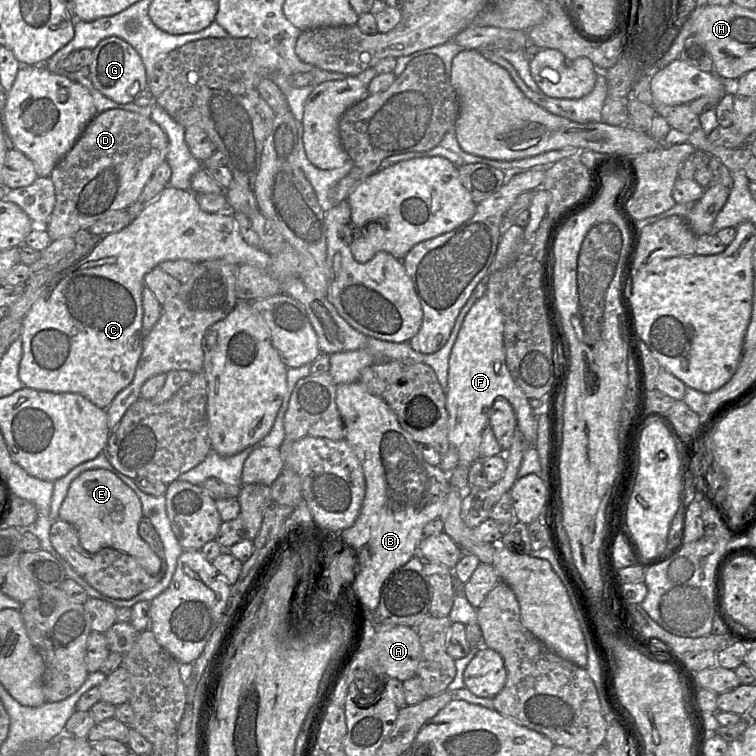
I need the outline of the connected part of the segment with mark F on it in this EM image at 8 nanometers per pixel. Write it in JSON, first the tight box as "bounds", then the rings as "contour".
{"bounds":[445,270,537,466],"contour":[[[504,270],[490,275],[484,295],[477,300],[464,318],[449,358],[448,385],[445,394],[448,412],[448,439],[450,446],[454,446],[458,451],[459,464],[464,466],[470,466],[474,461],[480,460],[479,446],[482,431],[489,424],[490,410],[498,397],[507,399],[512,405],[516,415],[517,428],[523,438],[530,445],[534,445],[537,439],[537,417],[529,404],[529,399],[516,385],[506,365],[503,315],[499,309],[503,277]]]}

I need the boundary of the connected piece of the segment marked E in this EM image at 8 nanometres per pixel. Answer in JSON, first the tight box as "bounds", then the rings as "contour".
{"bounds":[58,469,161,575],"contour":[[[106,469],[86,470],[70,484],[58,519],[70,523],[78,532],[81,546],[90,553],[111,547],[132,557],[151,575],[157,574],[161,560],[139,535],[142,504],[136,493]]]}

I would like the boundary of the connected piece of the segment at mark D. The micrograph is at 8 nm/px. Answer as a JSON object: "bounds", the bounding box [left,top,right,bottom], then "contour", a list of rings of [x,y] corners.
{"bounds":[45,108,168,241],"contour":[[[119,108],[97,113],[49,176],[55,187],[56,203],[45,229],[52,241],[81,235],[110,212],[125,210],[135,203],[156,167],[166,161],[168,148],[165,132],[148,117]]]}

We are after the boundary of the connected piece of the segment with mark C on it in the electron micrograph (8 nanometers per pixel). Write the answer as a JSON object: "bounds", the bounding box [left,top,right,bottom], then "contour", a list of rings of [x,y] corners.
{"bounds":[18,186,271,410],"contour":[[[165,186],[159,196],[152,201],[126,228],[102,237],[89,255],[58,274],[44,289],[44,293],[33,304],[22,320],[22,359],[18,375],[26,387],[54,393],[78,393],[90,400],[101,409],[106,410],[116,395],[125,389],[134,379],[137,365],[143,351],[143,305],[142,294],[144,277],[161,262],[172,260],[188,260],[193,263],[205,260],[222,259],[234,265],[252,265],[265,269],[270,265],[271,257],[259,247],[247,244],[237,227],[237,221],[232,212],[206,213],[198,205],[196,195],[192,191],[184,191]]]}

